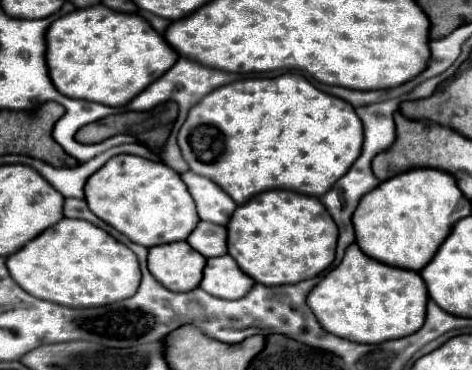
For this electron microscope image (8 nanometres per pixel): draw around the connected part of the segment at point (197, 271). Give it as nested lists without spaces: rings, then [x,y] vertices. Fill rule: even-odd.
[[[188,242],[152,246],[148,250],[148,270],[172,292],[190,292],[202,280],[206,258]]]

